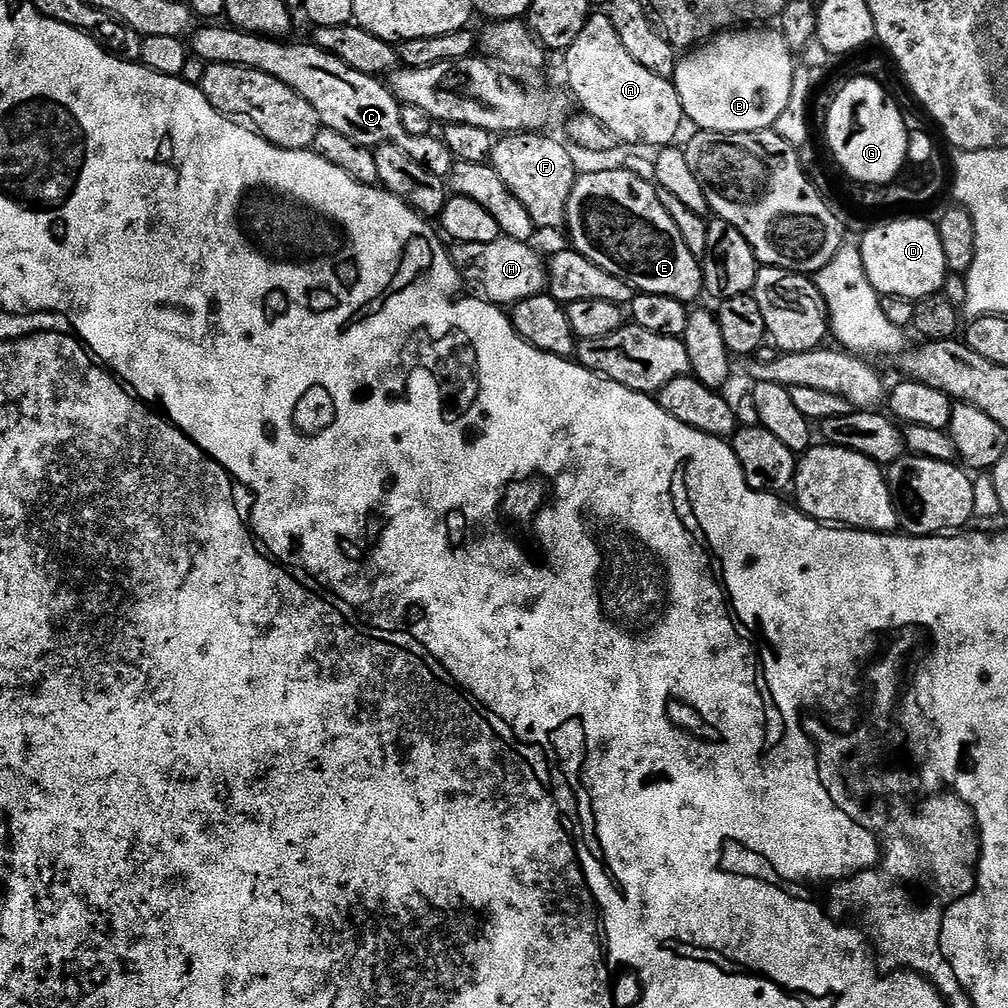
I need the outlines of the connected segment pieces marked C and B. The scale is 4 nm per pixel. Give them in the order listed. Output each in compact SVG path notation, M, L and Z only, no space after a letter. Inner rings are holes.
M220 26L197 27L190 37L191 51L205 64L233 64L262 70L262 74L270 74L270 78L286 82L290 90L306 98L306 102L314 106L323 127L346 134L346 138L364 148L375 150L381 144L393 144L411 160L430 170L430 174L441 178L451 177L452 167L458 162L456 157L439 135L415 136L406 130L406 126L402 126L402 105L379 75L359 73L342 58L320 49L313 42L288 44L292 42L271 36L253 36L250 32L241 32L239 28L231 26L216 27Z
M744 26L739 30L729 30L721 32L719 36L713 36L712 39L704 41L703 44L691 49L687 54L681 55L676 61L676 75L674 83L678 90L678 98L682 102L682 110L685 117L689 121L696 123L697 129L706 132L763 132L771 129L775 125L776 120L782 114L782 110L786 110L786 106L790 102L790 90L794 82L794 74L796 73L797 65L792 64L794 53L792 47L786 42L784 33L779 30L773 30L768 26Z

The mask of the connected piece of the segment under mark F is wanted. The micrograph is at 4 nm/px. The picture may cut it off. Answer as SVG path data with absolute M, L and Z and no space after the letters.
M514 132L504 134L493 143L490 163L492 169L506 182L510 194L526 206L537 229L560 228L566 224L566 210L570 202L570 190L578 175L572 156L552 136L540 132Z

